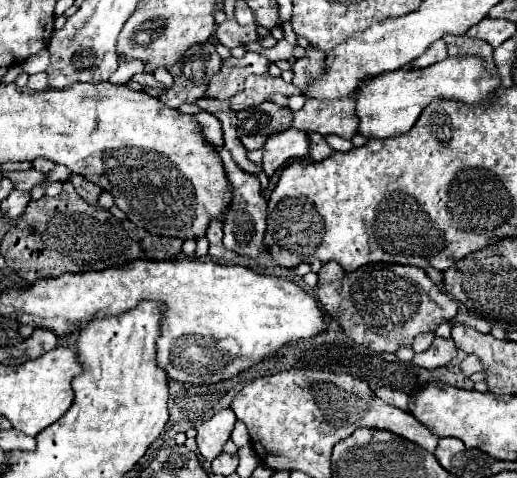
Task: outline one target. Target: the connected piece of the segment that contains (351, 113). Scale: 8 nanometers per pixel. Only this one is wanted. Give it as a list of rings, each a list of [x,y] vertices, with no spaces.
[[[355,93],[341,99],[318,103],[316,99],[307,99],[305,105],[295,113],[293,127],[301,131],[315,131],[319,135],[339,135],[351,139],[357,133],[355,117]]]

